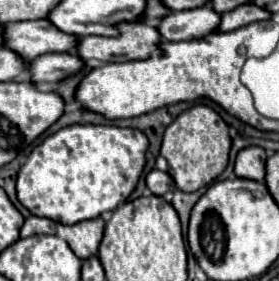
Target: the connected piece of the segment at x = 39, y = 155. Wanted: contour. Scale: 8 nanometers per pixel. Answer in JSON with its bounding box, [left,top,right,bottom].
[17,125,147,225]

